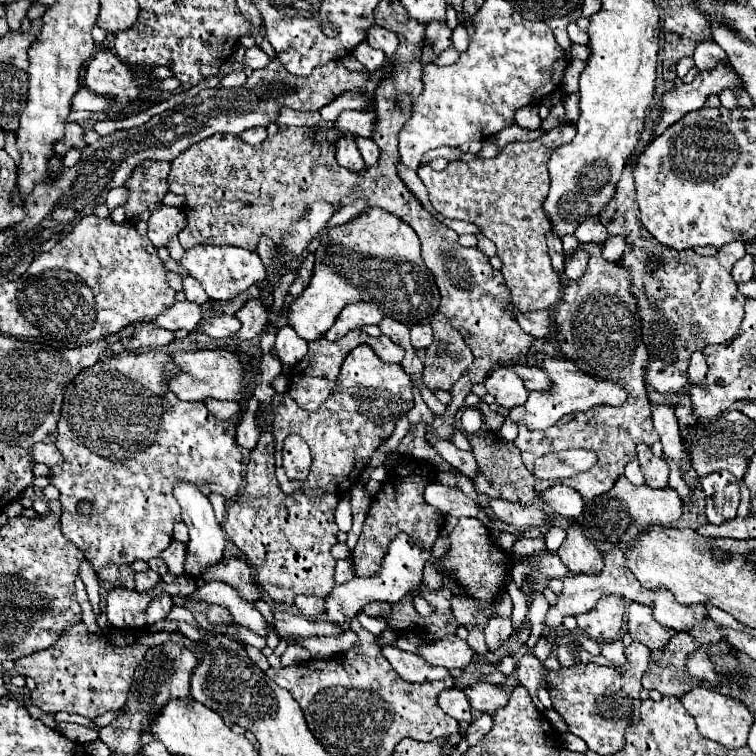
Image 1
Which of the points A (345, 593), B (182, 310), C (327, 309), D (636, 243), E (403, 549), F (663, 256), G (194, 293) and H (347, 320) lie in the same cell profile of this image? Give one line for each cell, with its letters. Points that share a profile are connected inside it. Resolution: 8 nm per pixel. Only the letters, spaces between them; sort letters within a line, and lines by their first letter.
A E
B
C
D F
G
H

